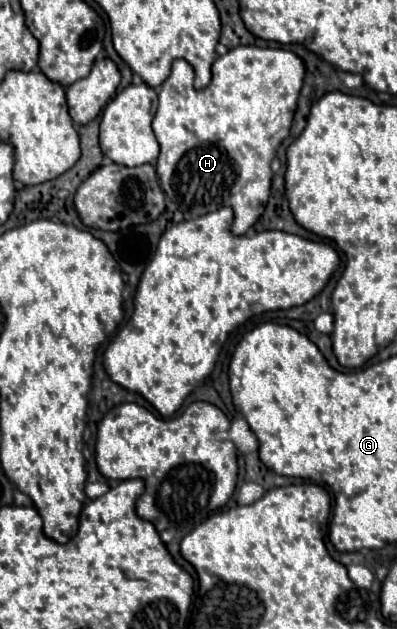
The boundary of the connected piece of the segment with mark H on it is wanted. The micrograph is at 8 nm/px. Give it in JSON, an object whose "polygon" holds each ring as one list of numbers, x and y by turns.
{"polygon":[[238,46,228,50,224,56,218,56,214,62,214,74,212,74,212,82,202,88,202,90,194,90,192,82,194,82,194,70,186,60,174,60,172,64,172,72,166,78,166,82,160,86,158,90,158,110,156,116,152,120,152,128,156,134,156,140,160,144,160,156,156,160,156,174,160,178,160,186,164,190,164,194,188,216,202,216,208,212,214,212,222,206,230,206,234,210,234,224,232,224,232,234,234,236,242,236,264,212,264,206,268,202,270,196,270,180,272,180,272,170,270,170,270,162,274,158,276,148,280,146,280,142,288,136,290,132,290,124,292,124,292,116,296,110,296,100,302,88,302,78,304,78,304,62,290,50,282,50,282,48,258,48,258,46]]}

